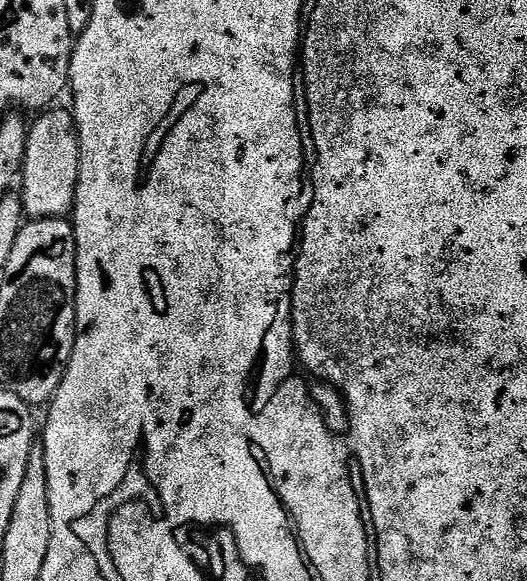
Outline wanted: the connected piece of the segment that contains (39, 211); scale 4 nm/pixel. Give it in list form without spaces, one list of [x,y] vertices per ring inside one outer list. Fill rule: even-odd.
[[[47,109],[38,116],[36,123],[30,124],[25,145],[25,161],[21,176],[21,198],[23,214],[28,220],[61,219],[70,216],[75,210],[75,194],[77,193],[77,177],[79,176],[79,134],[74,114],[70,110],[55,111]]]

